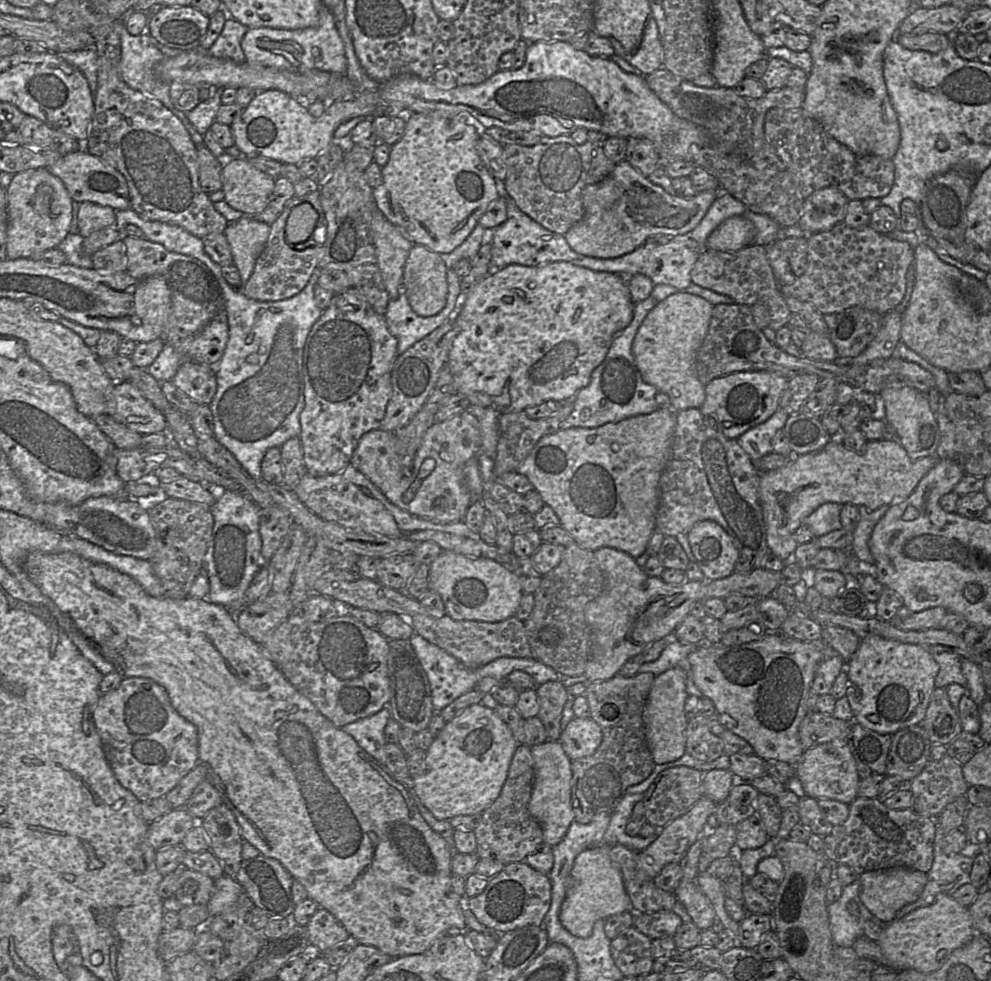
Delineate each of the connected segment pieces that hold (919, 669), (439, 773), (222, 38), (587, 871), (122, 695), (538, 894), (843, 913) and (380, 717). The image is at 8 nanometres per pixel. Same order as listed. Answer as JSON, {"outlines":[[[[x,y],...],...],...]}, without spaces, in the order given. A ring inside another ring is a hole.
{"outlines":[[[[871,635],[861,639],[845,671],[850,684],[846,697],[854,721],[879,734],[893,735],[902,728],[922,723],[935,689],[939,664],[933,653],[920,645]]],[[[482,703],[465,708],[451,721],[446,722],[443,730],[426,750],[425,771],[422,775],[412,778],[415,798],[438,820],[449,821],[456,816],[482,813],[499,797],[518,745],[507,723],[493,709]]],[[[227,18],[221,34],[206,52],[213,57],[230,59],[238,64],[245,63],[241,41],[248,29],[237,20]]],[[[595,847],[581,852],[575,858],[570,872],[559,920],[576,937],[589,937],[597,920],[605,920],[609,916],[633,910],[622,875],[611,861],[608,847]]],[[[123,678],[116,689],[100,695],[93,721],[114,775],[140,802],[164,797],[198,763],[197,727],[173,708],[166,689],[149,678]]],[[[514,862],[489,880],[483,893],[467,898],[467,908],[477,920],[496,933],[506,933],[529,925],[541,926],[551,905],[551,881],[526,862]]],[[[859,877],[843,887],[841,897],[827,906],[830,930],[835,946],[852,947],[856,939],[864,935],[863,926],[866,920],[875,916],[861,902]],[[855,901],[859,907],[859,916],[855,917],[848,911],[848,904]]],[[[387,706],[371,716],[346,724],[341,729],[385,766],[385,727],[390,718],[391,712]]]]}

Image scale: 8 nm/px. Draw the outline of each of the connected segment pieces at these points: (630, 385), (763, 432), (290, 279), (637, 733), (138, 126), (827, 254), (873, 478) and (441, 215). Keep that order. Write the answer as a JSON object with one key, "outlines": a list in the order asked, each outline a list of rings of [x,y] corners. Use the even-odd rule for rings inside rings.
{"outlines":[[[[667,284],[654,285],[650,295],[634,305],[631,323],[613,338],[604,361],[592,372],[590,383],[580,389],[572,399],[573,410],[560,424],[560,430],[576,427],[596,428],[629,417],[650,414],[658,409],[655,401],[658,390],[643,381],[632,354],[632,343],[649,311],[677,292],[677,288]]],[[[777,410],[766,421],[747,430],[738,439],[738,444],[750,456],[758,469],[759,460],[773,453],[772,438],[778,430],[782,430],[789,415],[783,410]]],[[[320,189],[302,197],[294,196],[287,201],[277,220],[271,224],[268,239],[256,260],[252,275],[243,288],[243,294],[250,299],[258,301],[278,301],[297,295],[305,288],[315,268],[318,266],[326,239],[327,222],[321,206]],[[303,203],[311,204],[317,210],[319,219],[312,235],[307,240],[307,248],[297,250],[295,247],[292,248],[291,244],[287,242],[286,223],[292,210]]],[[[649,672],[631,677],[619,674],[600,682],[591,682],[585,692],[590,718],[601,729],[602,742],[595,753],[571,763],[571,804],[575,820],[589,824],[600,813],[612,813],[628,787],[644,781],[656,766],[648,747],[642,718],[655,675]]],[[[118,19],[89,29],[94,38],[93,48],[98,55],[98,78],[94,113],[83,148],[123,174],[129,188],[130,207],[141,218],[180,226],[201,239],[213,233],[224,233],[229,222],[214,208],[209,195],[200,186],[197,146],[183,123],[159,100],[148,98],[142,92],[130,88],[120,77],[118,65],[122,26],[125,26],[124,19]]],[[[842,221],[830,230],[808,234],[807,244],[807,270],[792,284],[779,285],[783,297],[810,302],[823,315],[837,315],[854,306],[885,315],[901,303],[907,271],[914,266],[914,249],[908,243],[879,233],[870,225],[851,228]]],[[[832,438],[821,450],[804,455],[794,455],[789,463],[779,469],[760,474],[759,498],[766,523],[767,546],[784,561],[798,545],[794,538],[797,528],[804,519],[824,503],[852,504],[865,506],[869,511],[882,506],[894,506],[906,500],[915,490],[920,480],[938,462],[936,454],[912,460],[896,439],[867,441],[864,448],[855,452],[844,447],[837,438]]],[[[447,112],[408,113],[405,119],[406,126],[404,135],[391,147],[389,161],[382,167],[383,181],[379,186],[373,189],[374,200],[384,216],[414,244],[423,245],[439,254],[450,253],[466,240],[478,224],[480,217],[502,192],[502,187],[499,182],[488,172],[477,151],[478,140],[482,134],[485,134],[487,128],[468,112],[461,112],[459,114],[450,114]]]]}

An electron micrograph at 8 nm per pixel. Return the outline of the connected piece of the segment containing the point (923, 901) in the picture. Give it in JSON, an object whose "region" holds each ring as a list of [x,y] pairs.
{"region":[[[938,816],[934,818],[934,821],[933,863],[927,873],[927,883],[919,898],[902,907],[897,912],[895,919],[901,919],[917,908],[931,905],[936,894],[940,892],[952,896],[958,888],[970,882],[973,858],[960,853],[945,854],[942,850],[942,841],[946,834],[938,823]]]}

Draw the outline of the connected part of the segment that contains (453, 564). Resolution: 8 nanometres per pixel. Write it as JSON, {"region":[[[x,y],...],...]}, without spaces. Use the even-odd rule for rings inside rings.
{"region":[[[442,551],[430,564],[428,586],[441,596],[446,614],[454,620],[502,622],[515,616],[523,595],[517,576],[500,563],[453,551]]]}

